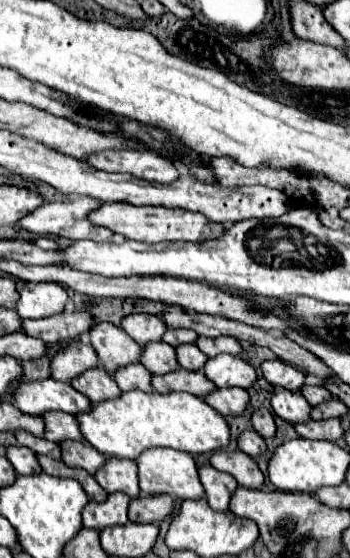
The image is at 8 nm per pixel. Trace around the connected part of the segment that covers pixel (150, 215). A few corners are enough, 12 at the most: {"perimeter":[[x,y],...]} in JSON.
{"perimeter":[[101,203],[87,217],[133,241],[213,237],[187,209]]}

